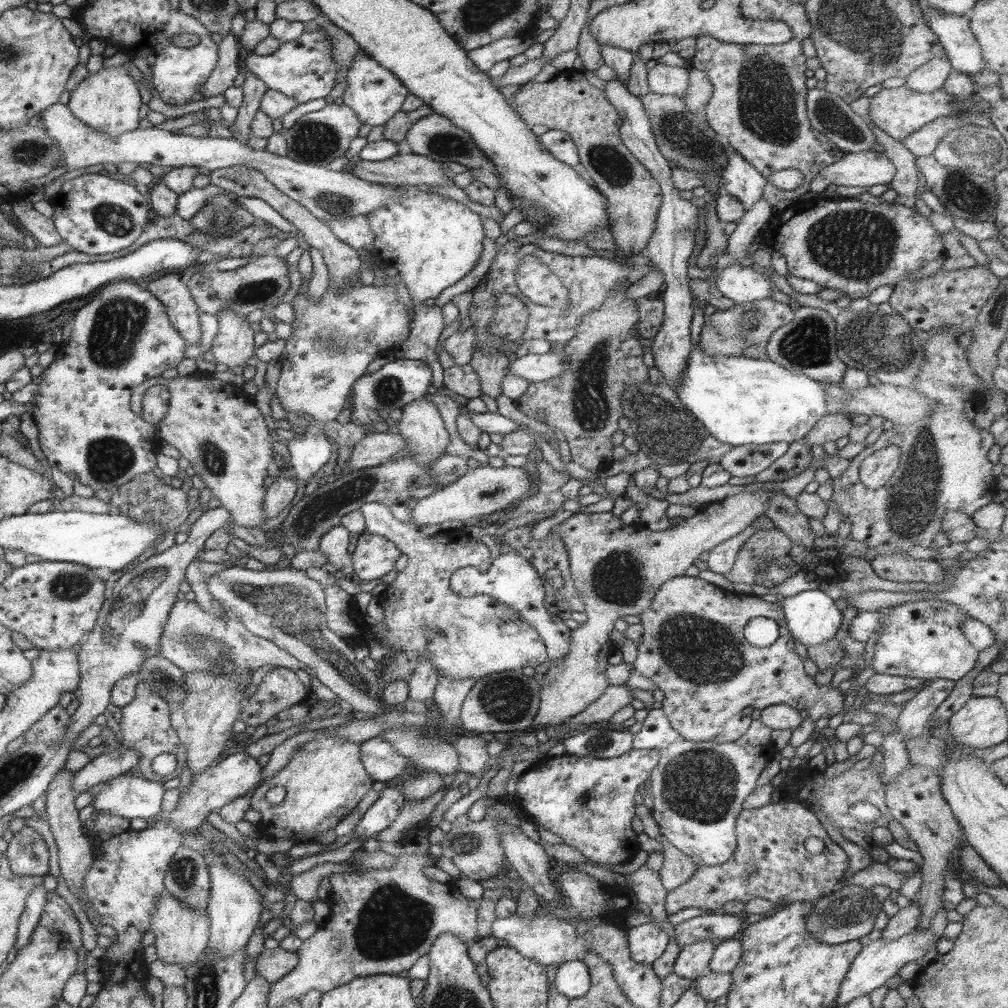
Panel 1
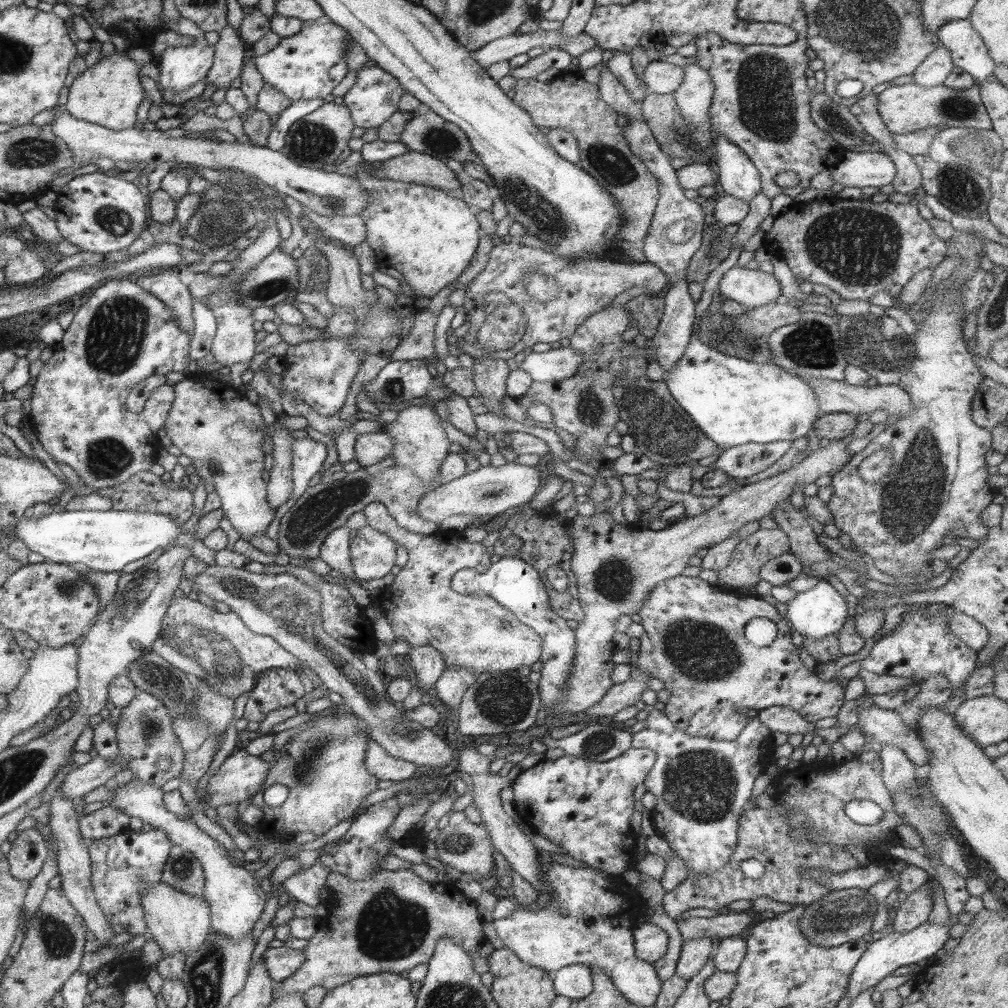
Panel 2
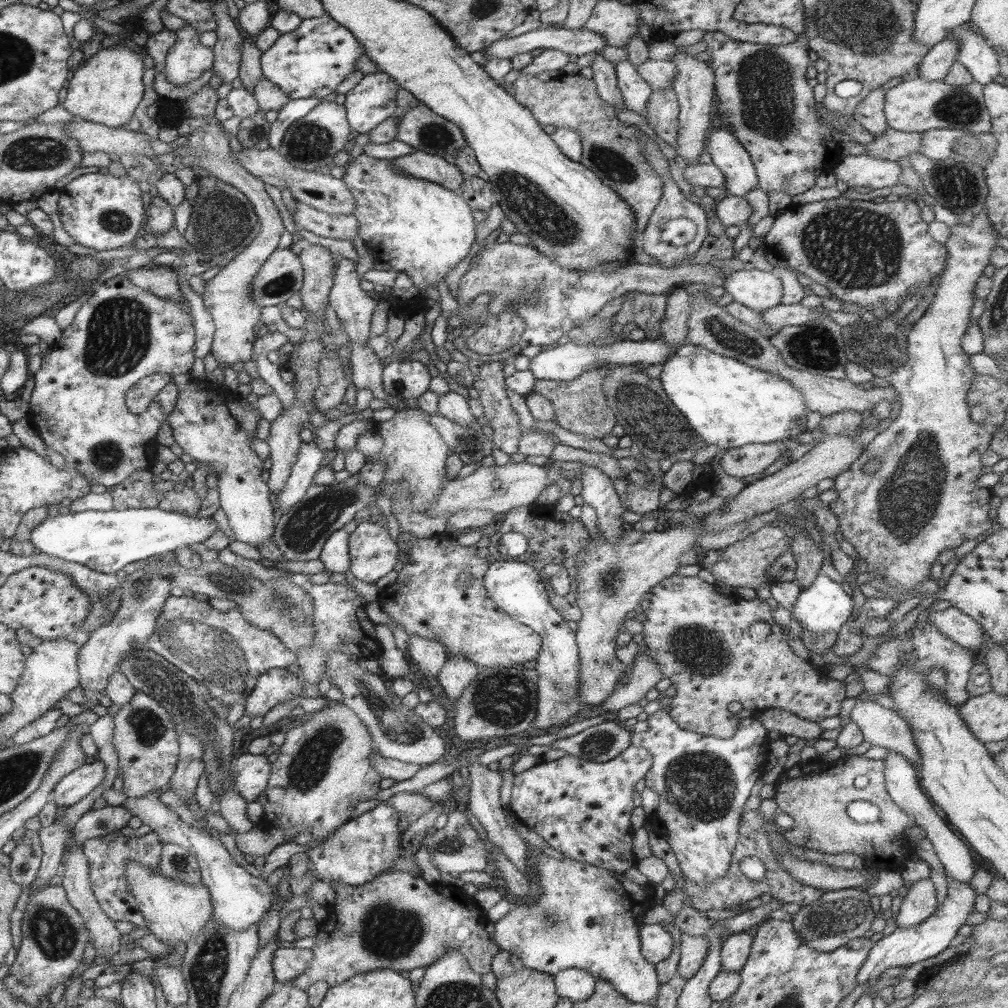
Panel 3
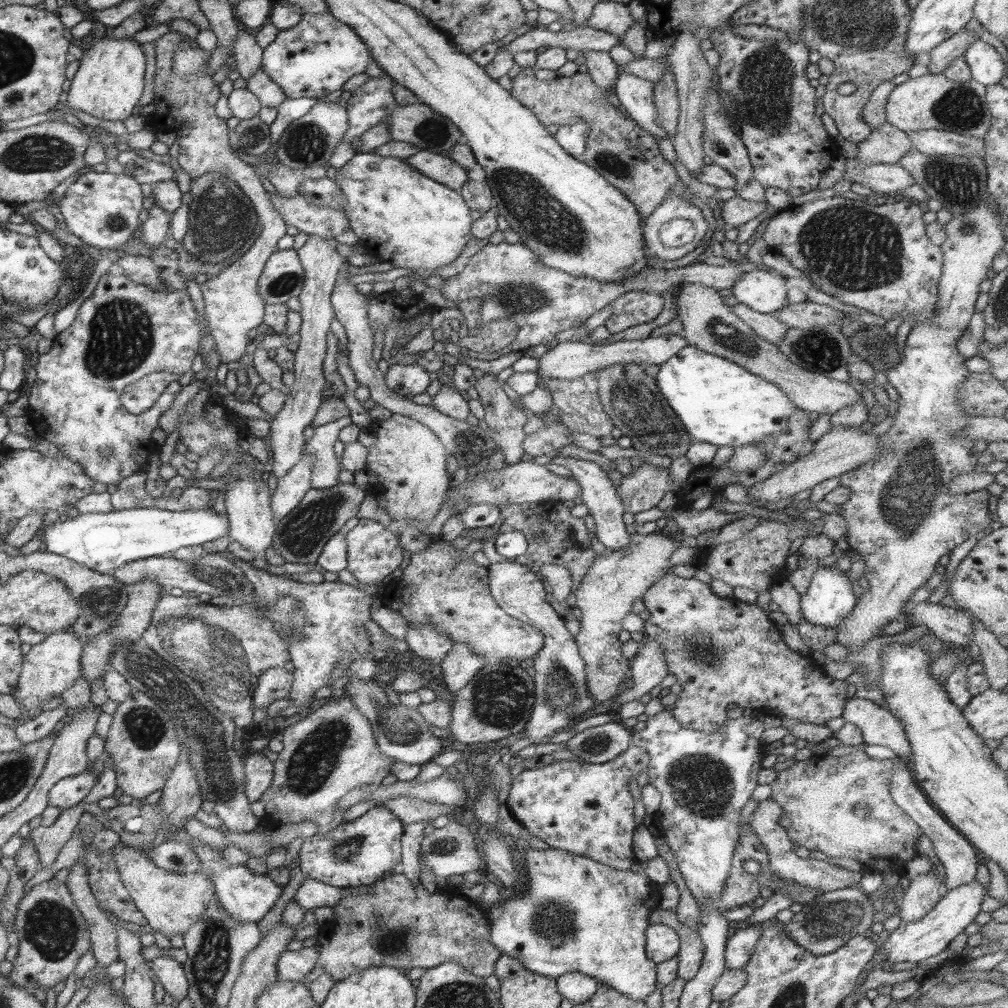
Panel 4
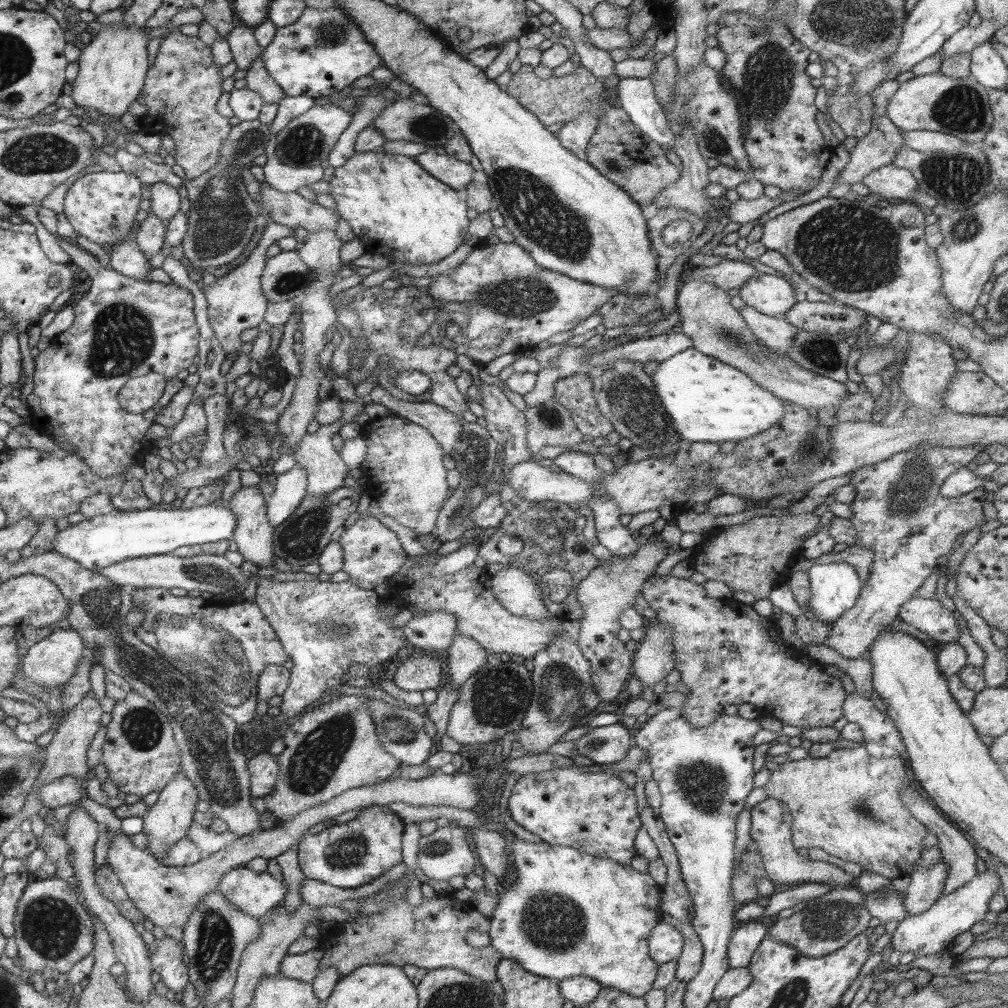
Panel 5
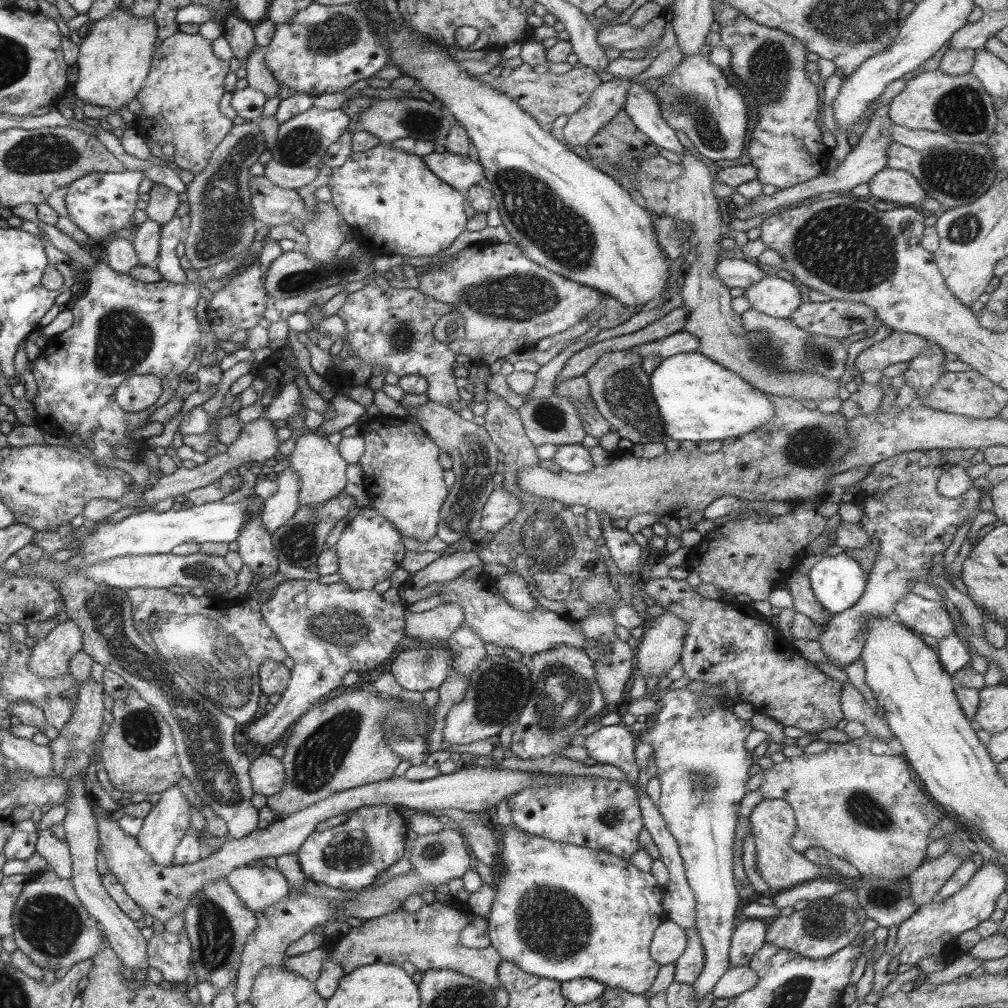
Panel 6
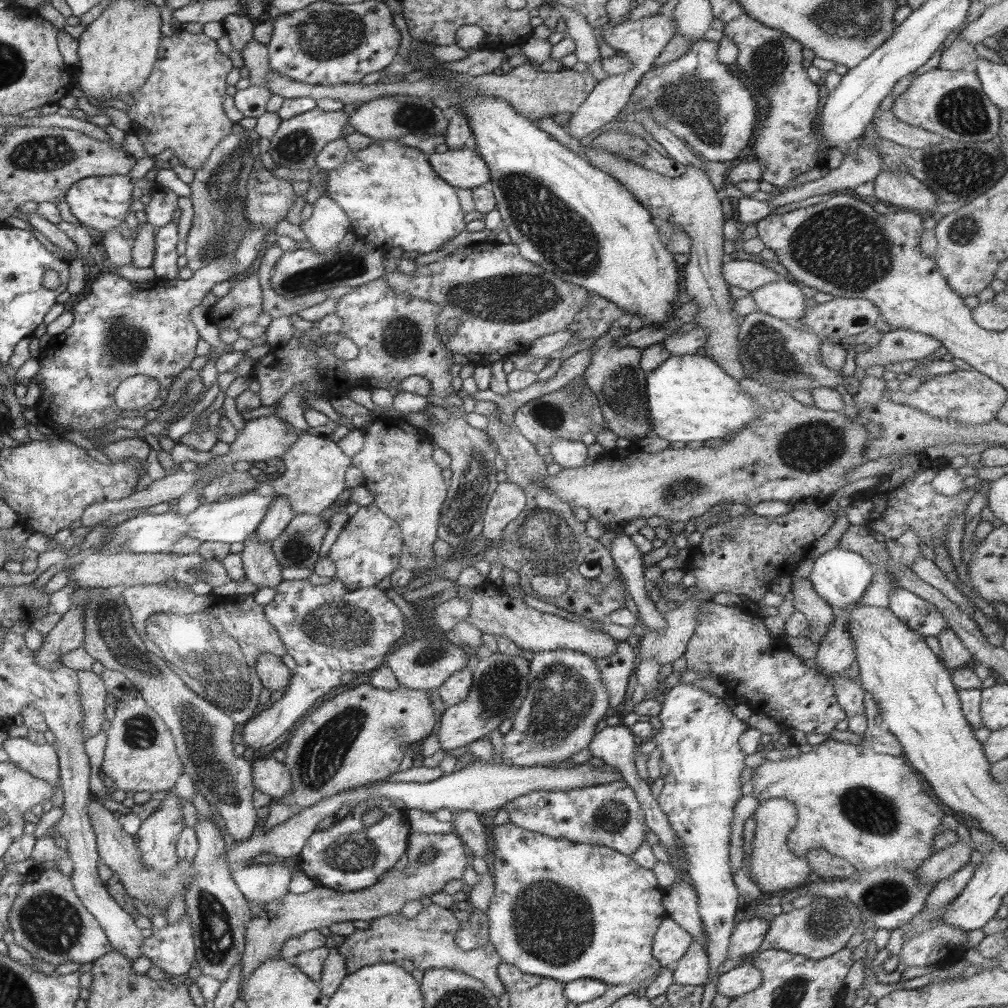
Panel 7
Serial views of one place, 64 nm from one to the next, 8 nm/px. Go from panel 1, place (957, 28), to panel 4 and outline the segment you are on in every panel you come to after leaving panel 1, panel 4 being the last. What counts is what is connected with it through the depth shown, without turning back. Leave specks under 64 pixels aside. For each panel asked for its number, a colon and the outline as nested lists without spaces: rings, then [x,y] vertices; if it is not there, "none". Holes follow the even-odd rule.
2: [[[967,20],[949,22],[939,28],[937,42],[951,52],[951,66],[959,66],[971,74],[977,84],[993,76],[997,64],[993,62],[987,46]]]
3: [[[961,26],[951,32],[951,38],[959,42],[957,62],[969,70],[973,82],[985,86],[999,76],[999,56],[981,36],[967,30],[967,26]]]
4: [[[975,40],[971,48],[963,54],[963,58],[971,70],[971,80],[977,80],[985,88],[999,84],[1001,78],[1007,76],[1007,66],[1001,60],[1001,54],[981,40]]]

